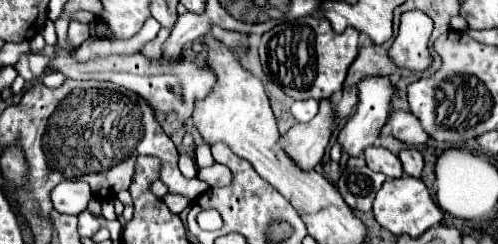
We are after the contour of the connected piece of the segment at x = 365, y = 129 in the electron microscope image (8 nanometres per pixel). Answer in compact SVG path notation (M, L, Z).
M368 78L360 84L360 104L358 104L358 112L344 124L344 128L338 134L338 144L342 146L342 150L350 156L356 158L364 152L364 148L372 146L374 140L380 134L380 128L384 126L388 114L390 114L390 102L396 96L396 88L390 84L390 78Z

